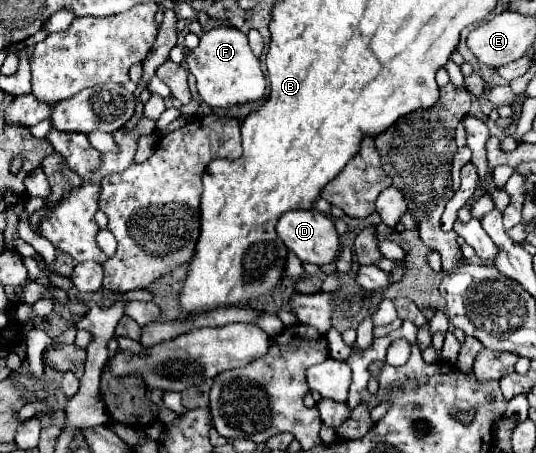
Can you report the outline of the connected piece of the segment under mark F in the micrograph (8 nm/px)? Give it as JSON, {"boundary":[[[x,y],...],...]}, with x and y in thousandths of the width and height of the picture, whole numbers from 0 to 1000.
{"boundary":[[[399,60],[373,82],[373,99],[347,121],[351,152],[366,170],[373,219],[396,241],[429,241],[455,227],[485,227],[493,219],[496,179],[485,135],[474,126],[463,86],[433,60]]]}

